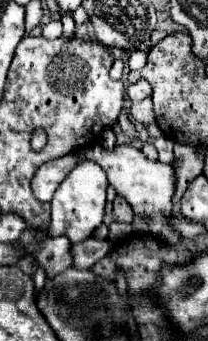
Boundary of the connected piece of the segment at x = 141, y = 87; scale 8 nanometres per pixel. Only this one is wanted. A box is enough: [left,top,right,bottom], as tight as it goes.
[126,80,152,102]

